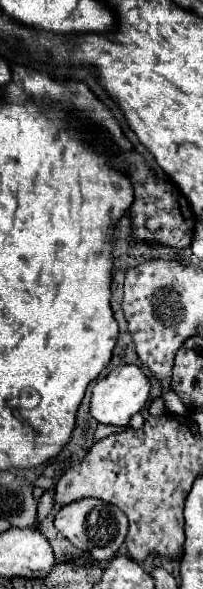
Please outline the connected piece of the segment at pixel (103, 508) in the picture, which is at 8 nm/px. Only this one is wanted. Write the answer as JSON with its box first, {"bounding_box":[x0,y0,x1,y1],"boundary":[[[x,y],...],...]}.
{"bounding_box":[55,497,129,561],"boundary":[[[95,497],[79,499],[79,501],[73,501],[65,507],[61,507],[55,517],[55,527],[63,537],[67,537],[77,549],[81,549],[93,561],[113,559],[117,555],[119,547],[123,545],[125,535],[129,531],[129,523],[127,523],[125,513],[117,505],[105,503]]]}

